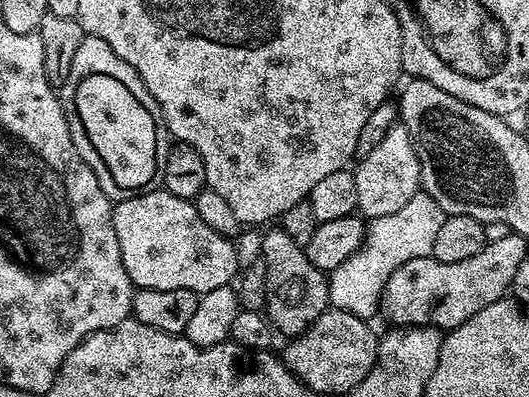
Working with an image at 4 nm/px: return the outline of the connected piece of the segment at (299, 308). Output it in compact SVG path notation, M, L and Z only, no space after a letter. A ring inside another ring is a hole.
M272 227L268 230L263 234L261 255L266 265L264 311L269 323L279 334L295 337L329 308L327 274L313 265L304 249L283 228Z

